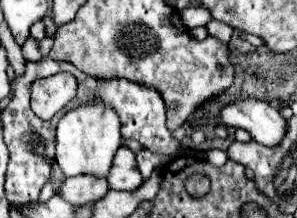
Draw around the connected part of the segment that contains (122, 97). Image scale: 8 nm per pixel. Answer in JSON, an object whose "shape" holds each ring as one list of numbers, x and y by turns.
{"shape":[[68,65,68,73,72,73,78,81,78,97,70,105,78,107,92,97,100,97,106,105,114,107,116,113,120,115,122,137,136,139,144,149,148,149,152,153,162,153,162,155,170,155,170,157,178,155,180,141,176,141,164,125,166,123,166,105,164,105,162,95,156,89,152,89,144,83,118,79,118,77,114,77,114,79,94,79,94,77,88,77,88,75,80,73,74,65]]}

